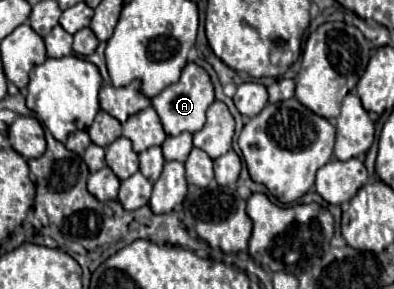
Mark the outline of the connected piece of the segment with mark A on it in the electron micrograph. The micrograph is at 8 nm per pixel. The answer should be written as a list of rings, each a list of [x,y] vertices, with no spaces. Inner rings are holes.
[[[187,63],[181,73],[181,79],[169,85],[161,95],[153,99],[153,109],[157,111],[167,135],[179,135],[183,131],[197,133],[205,125],[205,111],[213,101],[215,101],[215,93],[207,71],[195,63]]]

